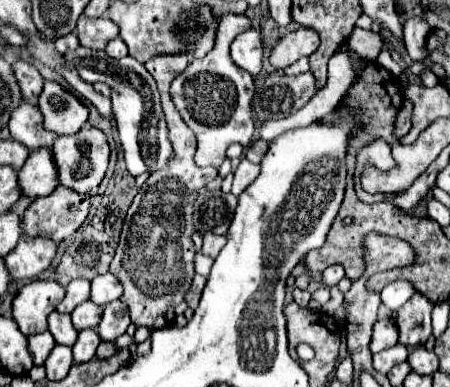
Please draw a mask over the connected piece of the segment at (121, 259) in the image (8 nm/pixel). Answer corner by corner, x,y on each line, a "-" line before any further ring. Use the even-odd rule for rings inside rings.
184,54
156,56
144,64
146,70
154,76
162,96
162,108
168,122
168,138
172,142
172,156
170,162
162,170
154,172
138,190
132,206
128,208
120,242
110,264
110,272
124,286
124,294
120,300
128,306
136,328
146,326
150,330
158,330
174,324
174,308
184,300
186,292
190,290
196,256
192,240
184,234
184,206
188,204
190,194
204,188
218,176
218,169
214,167
196,166
194,132
186,126
186,122
182,122
182,116
178,114
170,98
170,82
182,72
182,68
186,68
186,64
188,60

